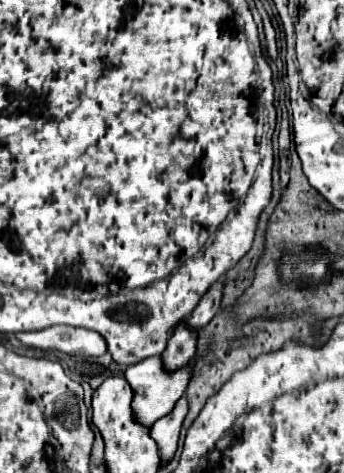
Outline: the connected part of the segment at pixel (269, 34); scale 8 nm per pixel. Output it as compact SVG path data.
M264 19L264 33L266 33L266 55L270 59L276 59L276 39L274 39L274 29L268 23L268 19Z

